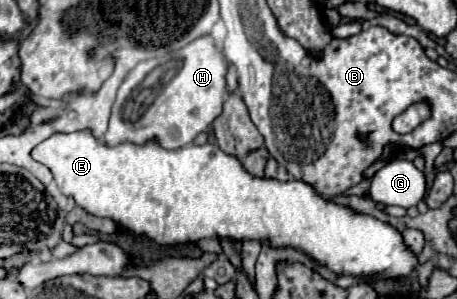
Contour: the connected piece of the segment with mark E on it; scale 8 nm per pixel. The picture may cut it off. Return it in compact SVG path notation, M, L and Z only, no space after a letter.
M81 129L75 133L53 133L31 151L31 157L53 173L59 191L65 197L71 197L75 205L95 217L113 219L123 231L137 237L145 235L159 245L185 245L217 237L241 243L259 241L269 247L293 247L315 259L319 265L327 265L329 271L341 277L367 277L369 283L405 279L419 267L417 255L405 245L403 235L393 225L383 223L373 215L357 213L347 205L333 203L319 195L311 183L301 179L279 181L271 177L255 177L235 155L221 151L221 147L215 147L213 143L191 143L181 149L165 149L157 139L151 139L143 145L119 143L109 147L103 139L97 139L91 129Z

